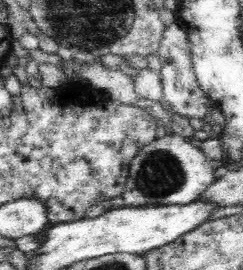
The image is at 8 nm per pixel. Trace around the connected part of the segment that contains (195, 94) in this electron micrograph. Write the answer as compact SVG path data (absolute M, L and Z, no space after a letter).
M176 21L170 24L160 38L159 55L161 60L161 83L166 102L182 116L188 118L202 119L209 115L211 107L214 106L202 88L199 87L192 65L192 42L189 40L186 30Z

